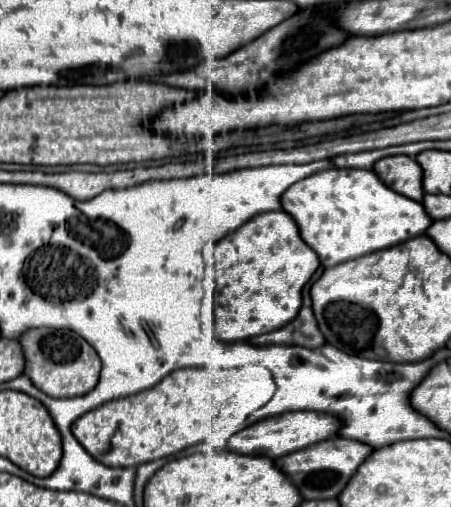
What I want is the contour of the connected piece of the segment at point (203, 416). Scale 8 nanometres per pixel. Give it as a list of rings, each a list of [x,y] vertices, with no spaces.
[[[257,365],[237,369],[177,369],[153,389],[107,401],[87,411],[73,425],[75,439],[85,451],[111,467],[137,467],[141,463],[169,457],[185,447],[211,441],[223,449],[227,437],[245,427],[245,419],[263,407],[275,393],[271,373]]]

